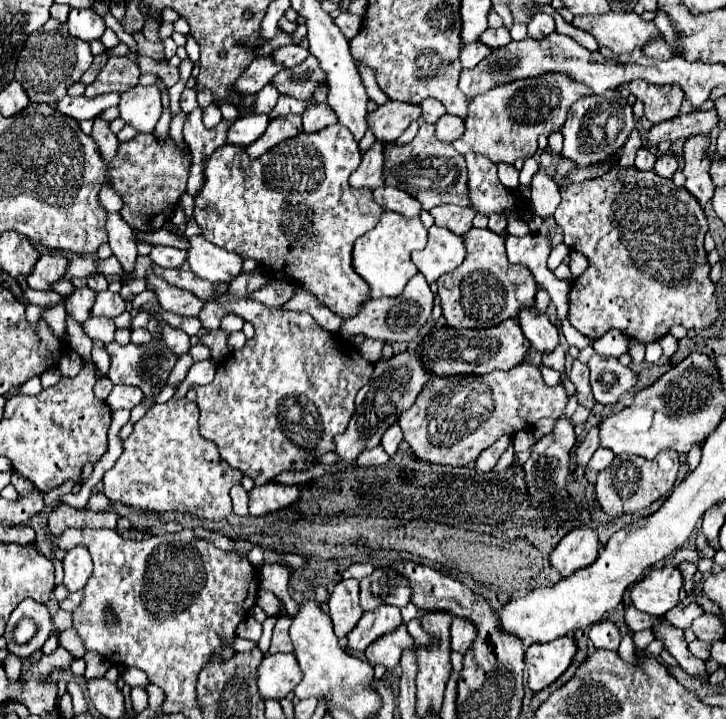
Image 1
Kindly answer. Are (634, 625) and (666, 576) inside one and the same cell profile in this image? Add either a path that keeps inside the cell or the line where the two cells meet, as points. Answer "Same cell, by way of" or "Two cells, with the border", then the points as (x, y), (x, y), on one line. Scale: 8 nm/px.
Two cells, with the border (628, 603), (633, 604), (633, 607), (635, 607), (635, 609), (638, 609), (639, 611), (654, 616), (663, 617)

